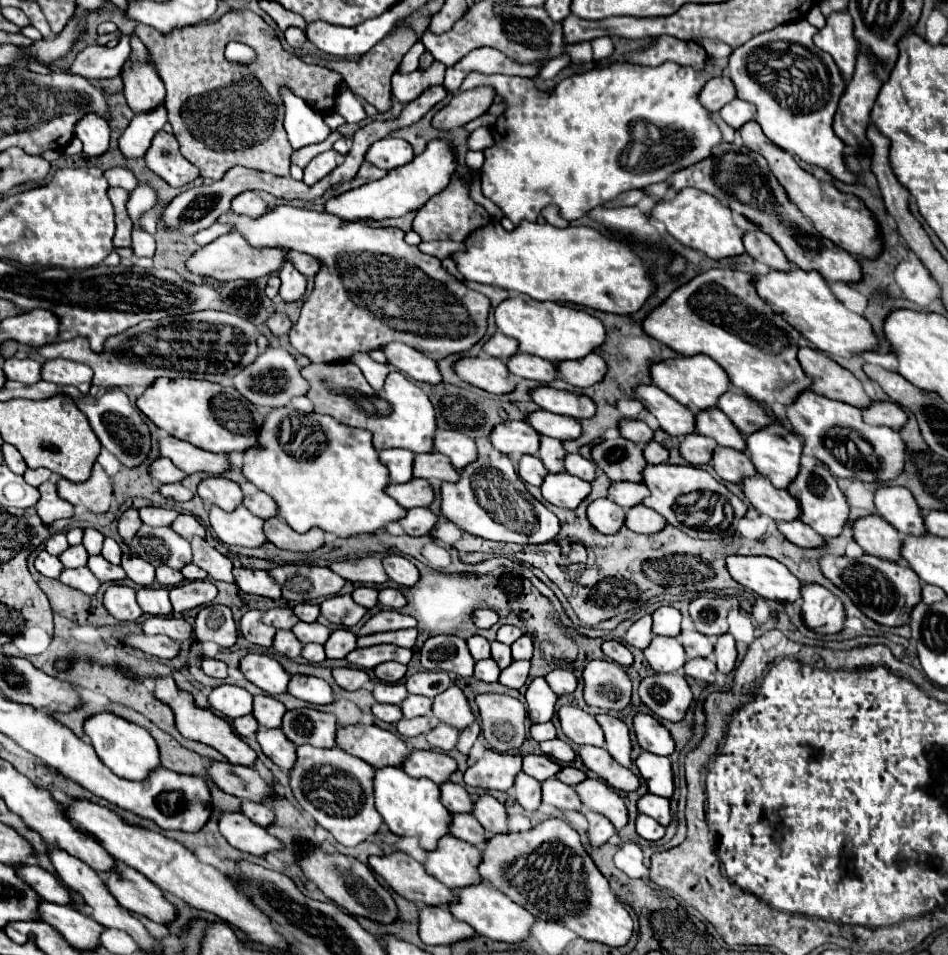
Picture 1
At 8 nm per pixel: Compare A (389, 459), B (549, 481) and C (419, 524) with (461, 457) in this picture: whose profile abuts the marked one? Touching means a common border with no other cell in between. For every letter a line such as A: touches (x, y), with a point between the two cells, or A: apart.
A: apart
B: apart
C: apart

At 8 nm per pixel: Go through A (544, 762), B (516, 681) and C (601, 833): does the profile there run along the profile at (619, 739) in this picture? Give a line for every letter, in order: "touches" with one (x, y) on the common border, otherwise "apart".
A: apart
B: apart
C: apart

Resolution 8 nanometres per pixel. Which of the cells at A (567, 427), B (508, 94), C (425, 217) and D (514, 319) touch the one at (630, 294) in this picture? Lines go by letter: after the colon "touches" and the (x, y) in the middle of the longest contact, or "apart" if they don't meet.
A: apart
B: touches (526, 220)
C: touches (475, 229)
D: touches (534, 298)

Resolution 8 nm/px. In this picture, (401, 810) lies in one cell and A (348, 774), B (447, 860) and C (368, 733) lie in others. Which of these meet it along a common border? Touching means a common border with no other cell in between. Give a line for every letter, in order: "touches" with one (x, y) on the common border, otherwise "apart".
A: touches (374, 796)
B: touches (437, 842)
C: touches (387, 765)

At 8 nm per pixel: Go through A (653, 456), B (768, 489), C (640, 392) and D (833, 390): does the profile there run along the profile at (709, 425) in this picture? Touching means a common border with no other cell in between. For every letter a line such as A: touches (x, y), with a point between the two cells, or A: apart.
A: apart
B: apart
C: touches (694, 421)
D: apart

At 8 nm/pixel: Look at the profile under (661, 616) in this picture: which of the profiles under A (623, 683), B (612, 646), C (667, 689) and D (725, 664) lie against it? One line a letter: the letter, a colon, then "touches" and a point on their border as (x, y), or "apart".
A: apart
B: apart
C: apart
D: apart

